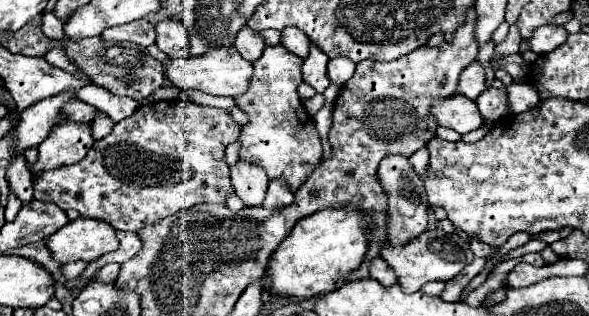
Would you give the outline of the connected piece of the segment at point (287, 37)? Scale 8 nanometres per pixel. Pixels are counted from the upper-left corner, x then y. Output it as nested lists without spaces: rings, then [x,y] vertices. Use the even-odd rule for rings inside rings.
[[[288,26],[286,30],[282,30],[282,44],[296,56],[306,58],[308,56],[308,48],[310,48],[310,40],[306,38],[306,34],[302,34],[302,30]]]

